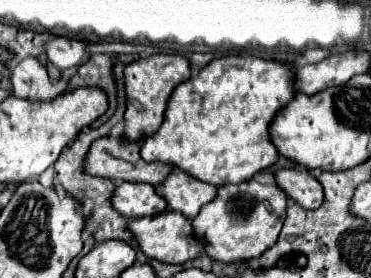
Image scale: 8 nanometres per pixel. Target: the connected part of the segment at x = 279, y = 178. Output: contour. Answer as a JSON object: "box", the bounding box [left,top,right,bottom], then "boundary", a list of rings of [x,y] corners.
{"box":[274,168,324,210],"boundary":[[[286,168],[286,170],[276,170],[274,172],[276,186],[292,198],[298,206],[306,210],[314,210],[322,204],[324,200],[324,190],[320,182],[306,170],[306,168]]]}

